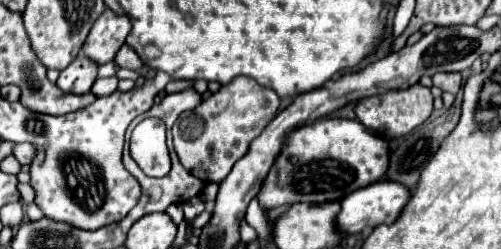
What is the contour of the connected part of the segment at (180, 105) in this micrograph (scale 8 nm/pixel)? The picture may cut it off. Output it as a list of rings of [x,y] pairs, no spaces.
[[[192,88],[182,90],[182,92],[174,92],[174,94],[166,94],[164,100],[162,100],[162,104],[154,104],[154,106],[148,110],[148,114],[138,116],[132,124],[142,122],[146,116],[156,116],[156,118],[164,120],[164,124],[168,126],[168,146],[172,146],[172,140],[170,140],[172,124],[176,122],[176,118],[178,118],[184,110],[192,110],[192,108],[196,108],[200,102],[202,102],[202,96],[200,96],[196,90],[192,90]]]

